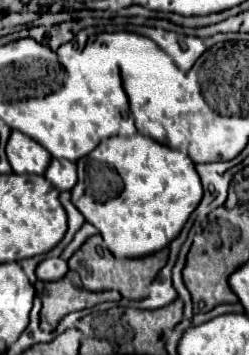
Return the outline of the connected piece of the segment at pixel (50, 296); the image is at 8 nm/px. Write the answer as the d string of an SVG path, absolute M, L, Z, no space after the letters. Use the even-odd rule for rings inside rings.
M69 271L63 279L53 283L35 283L37 295L43 301L41 309L41 331L53 331L61 317L71 311L83 311L103 301L119 301L121 295L117 291L91 293L81 285L81 279L75 271Z

